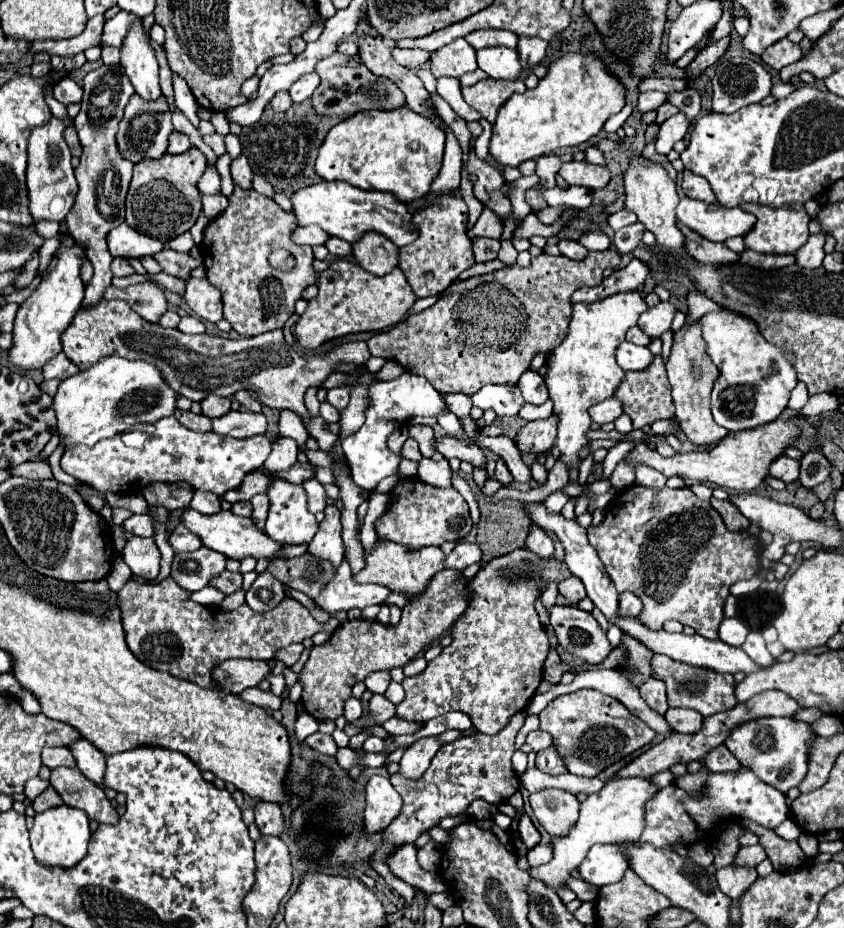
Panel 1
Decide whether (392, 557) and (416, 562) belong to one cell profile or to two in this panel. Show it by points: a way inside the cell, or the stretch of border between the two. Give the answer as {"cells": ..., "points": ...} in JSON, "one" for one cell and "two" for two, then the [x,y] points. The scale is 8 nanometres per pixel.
{"cells":"one","points":[[413,558]]}

